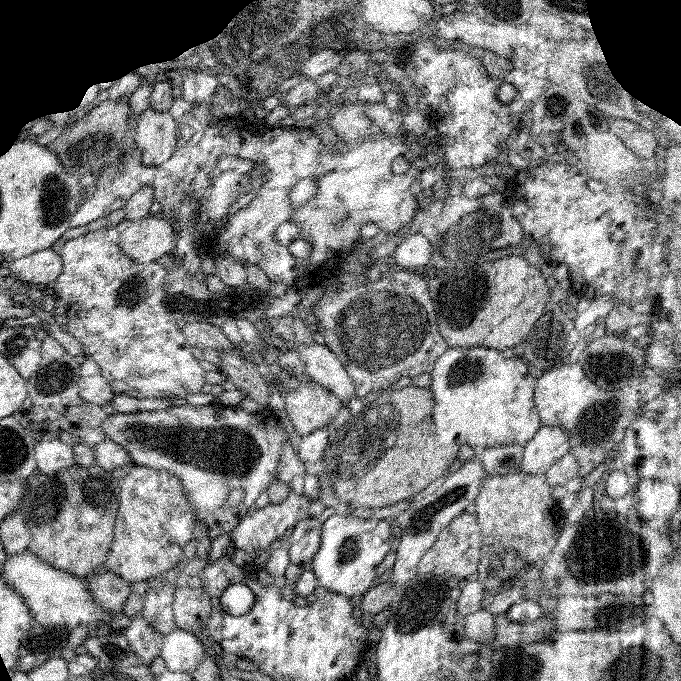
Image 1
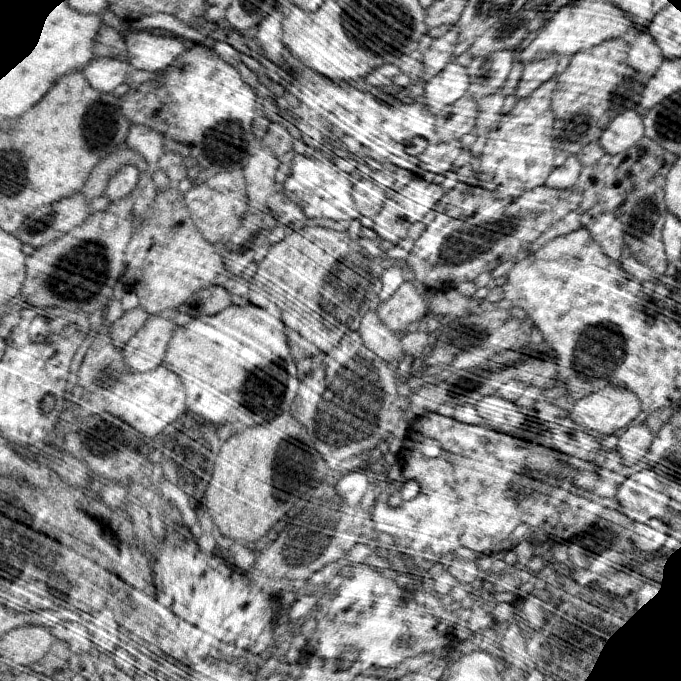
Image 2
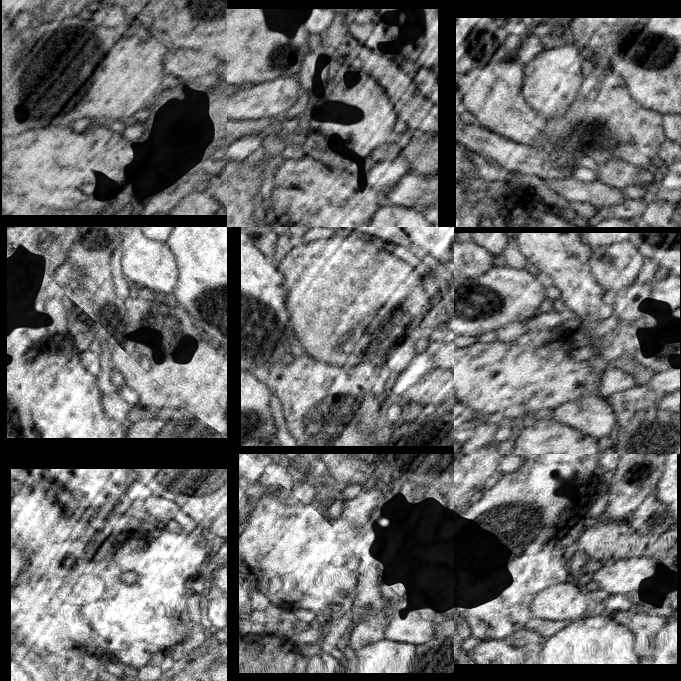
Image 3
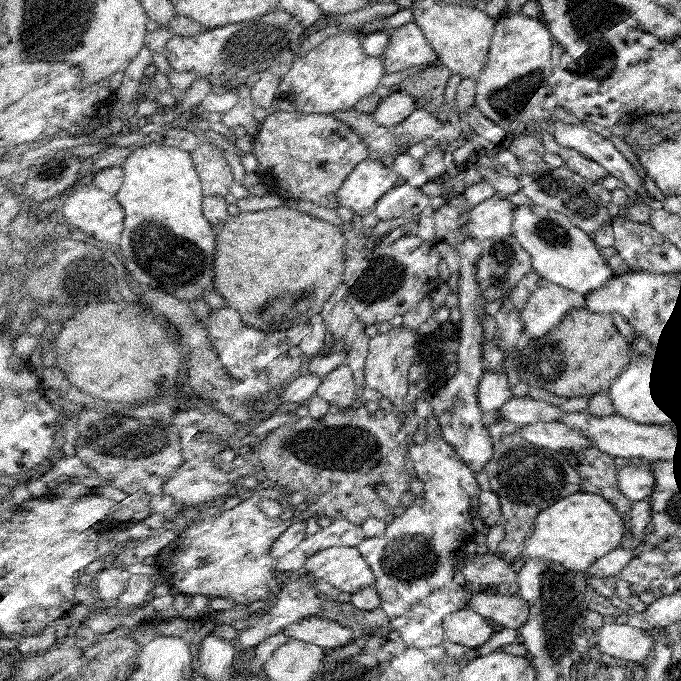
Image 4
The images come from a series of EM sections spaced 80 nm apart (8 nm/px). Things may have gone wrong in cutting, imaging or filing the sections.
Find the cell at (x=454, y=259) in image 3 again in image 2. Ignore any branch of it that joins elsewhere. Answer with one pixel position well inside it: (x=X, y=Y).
(x=368, y=195)

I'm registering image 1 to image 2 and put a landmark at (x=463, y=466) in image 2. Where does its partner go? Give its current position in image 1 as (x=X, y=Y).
(x=278, y=220)

